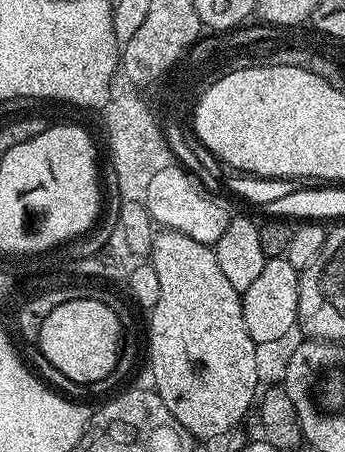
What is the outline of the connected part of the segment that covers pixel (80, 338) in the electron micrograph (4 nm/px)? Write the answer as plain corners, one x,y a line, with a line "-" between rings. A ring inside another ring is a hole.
69,299
56,305
40,325
36,347
65,377
79,385
100,382
118,363
123,334
120,321
107,305
92,299

